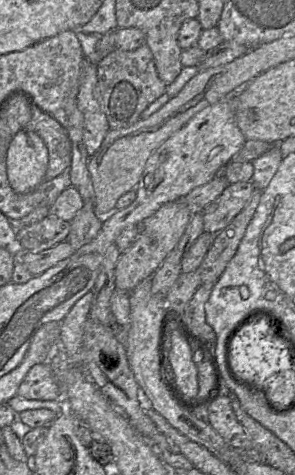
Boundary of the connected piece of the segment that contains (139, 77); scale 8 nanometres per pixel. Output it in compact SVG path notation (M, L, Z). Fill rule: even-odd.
M147 45L133 51L114 50L97 64L97 92L110 129L127 128L140 120L141 113L165 94L153 54Z

